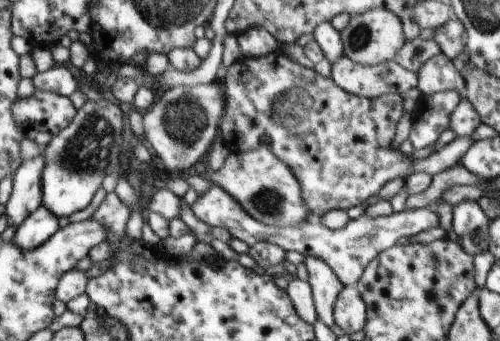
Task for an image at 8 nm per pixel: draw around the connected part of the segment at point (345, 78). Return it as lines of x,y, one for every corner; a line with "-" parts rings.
345,55
332,63
331,79
343,91
366,98
395,92
405,95
417,87
417,73
401,67
394,60
364,66

